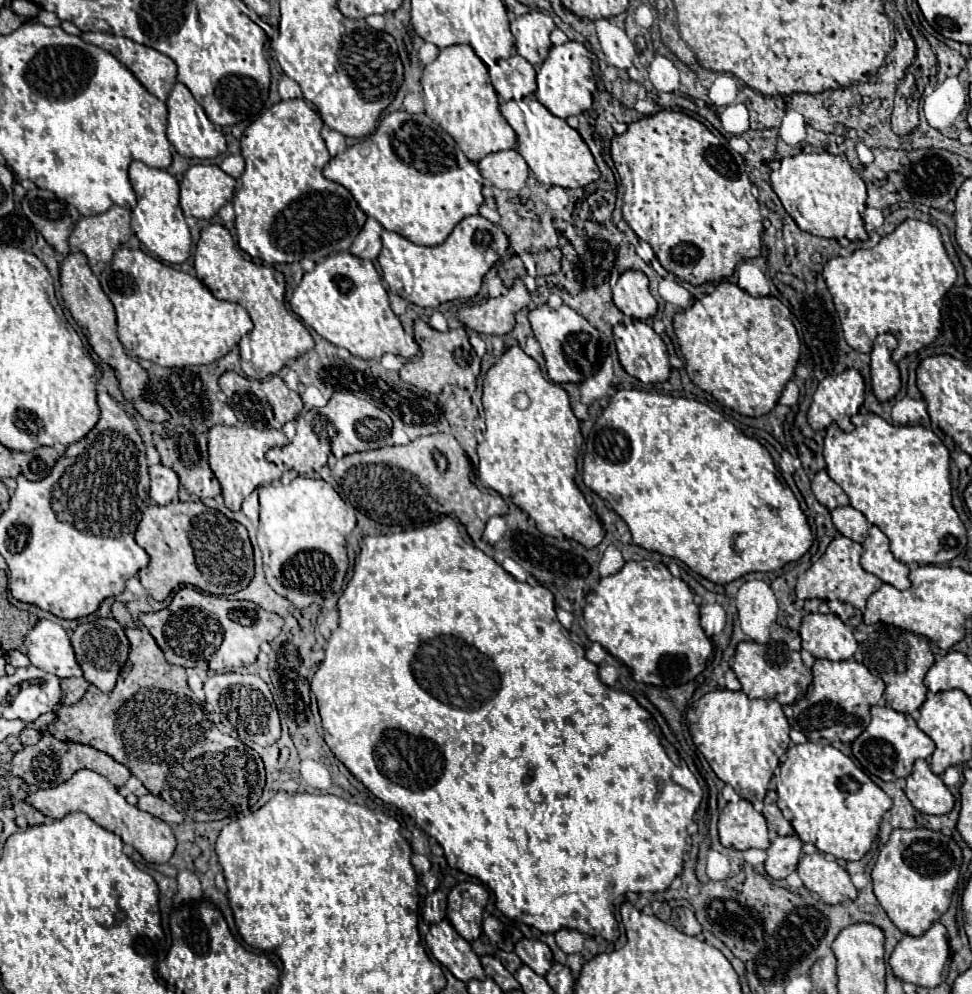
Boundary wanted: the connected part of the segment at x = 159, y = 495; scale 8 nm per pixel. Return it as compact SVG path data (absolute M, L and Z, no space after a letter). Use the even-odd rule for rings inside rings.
M162 463L150 465L150 497L158 505L180 501L179 478L170 467L164 467Z

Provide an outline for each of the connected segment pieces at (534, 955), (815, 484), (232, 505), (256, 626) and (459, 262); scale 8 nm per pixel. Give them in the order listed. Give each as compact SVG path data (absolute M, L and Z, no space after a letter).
M536 939L518 941L516 955L522 959L524 965L528 965L538 975L546 975L554 963L550 947L544 941L536 941Z
M818 471L816 477L812 479L812 491L816 495L816 499L828 507L830 511L840 507L840 505L848 505L848 495L844 493L844 489L834 483L826 471Z
M214 425L208 431L208 463L216 479L220 481L222 487L222 497L228 509L240 511L240 503L262 483L270 483L274 479L280 479L282 473L274 463L266 461L266 451L278 445L286 445L288 439L282 431L278 429L264 429L258 431L252 425L236 425L236 427L226 427L226 425Z
M182 587L166 609L142 613L138 619L152 633L170 665L180 665L184 669L196 667L204 671L232 671L252 665L260 643L270 643L284 625L282 617L260 609L250 601L220 599L192 587Z
M470 215L464 217L448 239L436 247L420 247L398 233L384 231L378 263L390 293L398 293L418 307L438 307L452 299L470 299L478 295L484 275L506 249L508 237L500 225L490 223L482 215Z

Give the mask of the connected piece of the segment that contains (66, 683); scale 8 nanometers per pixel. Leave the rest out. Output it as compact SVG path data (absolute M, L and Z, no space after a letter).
M84 677L64 678L61 679L60 686L62 690L60 704L70 705L70 703L76 703L82 699L82 695L88 689L88 681Z

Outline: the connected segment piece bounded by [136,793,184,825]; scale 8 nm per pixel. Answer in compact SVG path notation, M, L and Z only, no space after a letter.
M152 793L142 795L138 799L138 805L136 807L140 807L142 811L146 811L146 813L150 813L154 817L160 817L168 825L176 825L176 823L182 823L184 821L184 815L182 813L178 813L170 803L166 803L162 797L152 795Z

